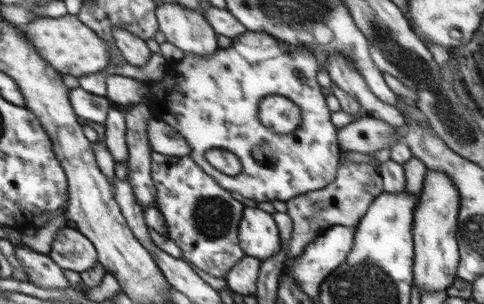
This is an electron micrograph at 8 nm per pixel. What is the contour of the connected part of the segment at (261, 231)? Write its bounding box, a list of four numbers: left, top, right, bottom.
[238,206,281,261]

